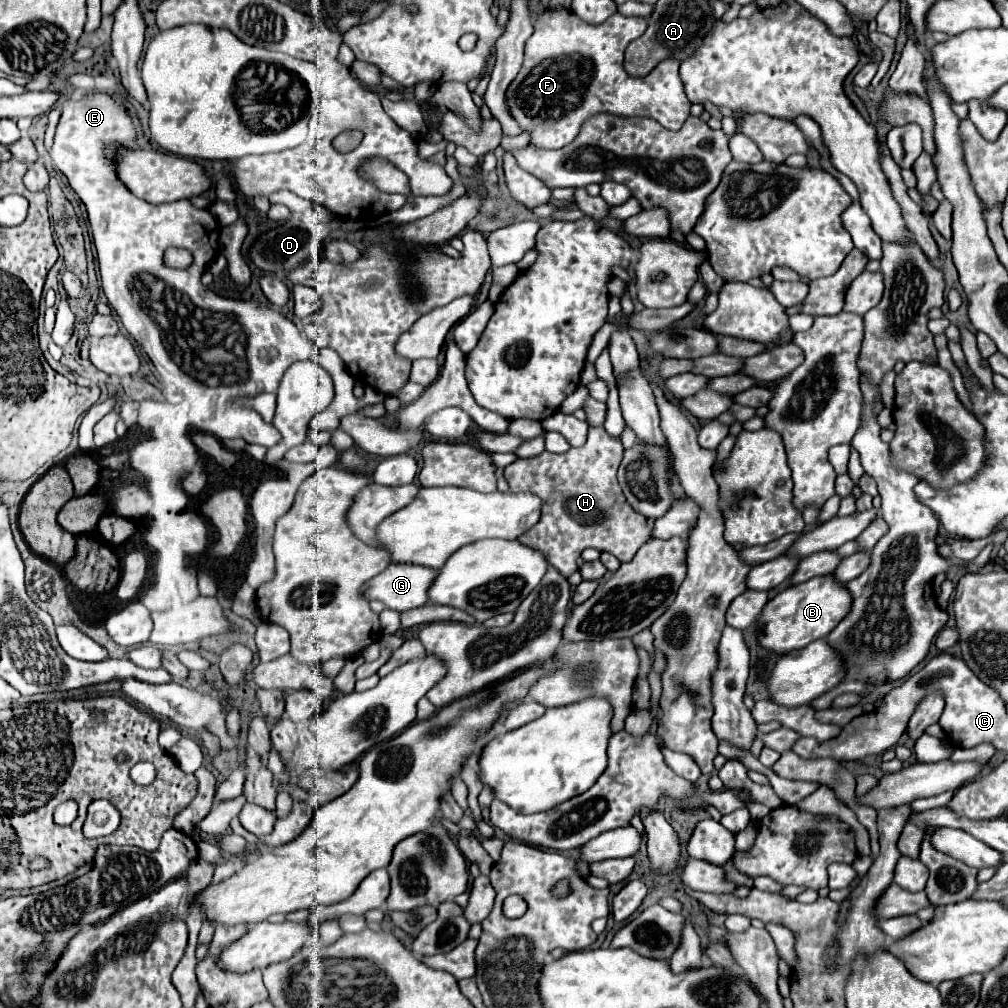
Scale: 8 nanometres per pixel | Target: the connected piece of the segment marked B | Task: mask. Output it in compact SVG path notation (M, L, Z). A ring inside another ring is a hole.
M833 574L815 576L797 586L789 586L781 590L761 612L759 642L769 650L787 654L789 650L807 646L813 640L827 638L829 632L841 622L841 618L849 614L849 606L851 594L847 590L847 584L839 582Z

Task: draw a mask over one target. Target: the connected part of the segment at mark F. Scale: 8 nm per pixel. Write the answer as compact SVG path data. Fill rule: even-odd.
M545 10L535 24L533 36L525 44L525 62L519 76L507 90L507 102L513 118L519 126L531 132L531 144L539 148L563 148L571 144L577 136L581 124L599 112L611 112L619 116L647 116L657 120L661 126L679 130L689 116L689 100L683 92L683 82L679 78L679 62L665 60L655 70L651 70L645 78L633 78L623 68L623 54L631 40L639 38L647 28L645 18L627 18L621 14L613 14L599 26L589 26L579 20L569 10Z

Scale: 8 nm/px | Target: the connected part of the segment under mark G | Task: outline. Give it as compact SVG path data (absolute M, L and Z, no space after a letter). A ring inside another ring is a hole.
M391 562L387 570L371 578L363 586L367 600L381 600L387 608L405 612L429 604L429 586L437 578L437 570L417 564Z

